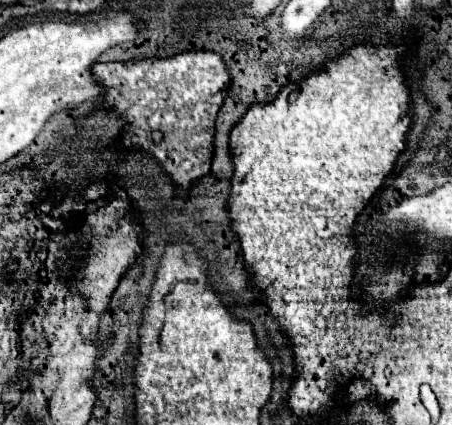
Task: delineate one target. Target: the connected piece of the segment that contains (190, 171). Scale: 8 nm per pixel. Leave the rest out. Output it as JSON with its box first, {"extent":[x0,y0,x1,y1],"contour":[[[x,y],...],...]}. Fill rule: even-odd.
{"extent":[91,52,229,190],"contour":[[[185,52],[185,54],[177,54],[173,58],[165,58],[165,60],[135,60],[135,62],[123,62],[123,64],[93,64],[91,68],[91,74],[93,78],[103,86],[103,100],[101,100],[101,106],[107,108],[107,110],[113,110],[121,120],[123,120],[123,136],[121,136],[121,142],[129,148],[129,146],[139,146],[141,152],[147,152],[147,154],[153,154],[155,160],[159,162],[161,170],[171,178],[173,186],[181,188],[181,190],[187,190],[189,186],[195,184],[195,180],[203,178],[205,174],[209,174],[209,168],[211,168],[211,158],[213,158],[213,124],[215,124],[215,116],[217,116],[217,110],[221,108],[223,104],[223,98],[225,98],[225,88],[227,88],[227,80],[229,80],[229,72],[221,60],[219,54],[215,52]]]}

